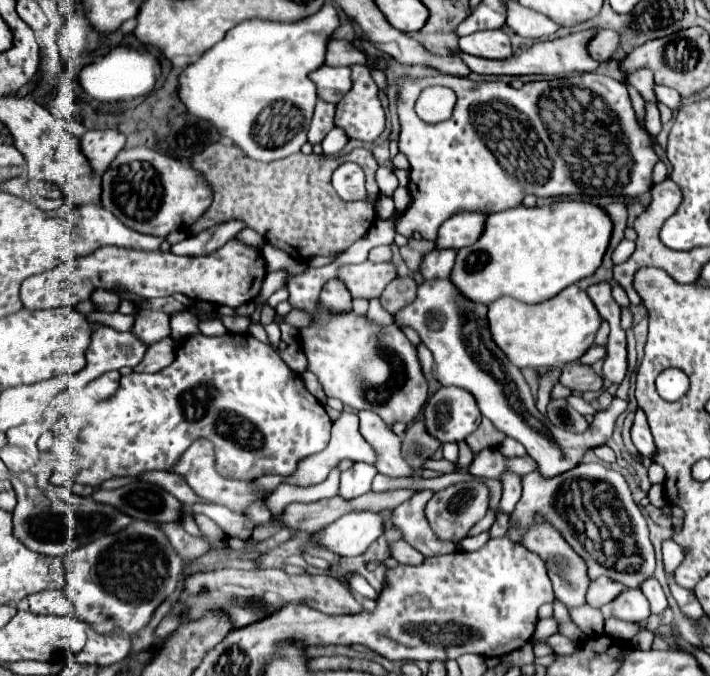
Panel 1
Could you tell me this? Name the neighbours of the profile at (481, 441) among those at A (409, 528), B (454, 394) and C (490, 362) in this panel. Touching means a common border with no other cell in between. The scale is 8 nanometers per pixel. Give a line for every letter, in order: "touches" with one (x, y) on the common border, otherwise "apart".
A: apart
B: touches (475, 429)
C: touches (494, 425)

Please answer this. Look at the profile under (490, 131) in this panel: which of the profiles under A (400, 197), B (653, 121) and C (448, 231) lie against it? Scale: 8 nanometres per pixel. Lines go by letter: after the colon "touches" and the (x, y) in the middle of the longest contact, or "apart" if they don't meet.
A: touches (410, 199)
B: touches (648, 133)
C: touches (456, 214)

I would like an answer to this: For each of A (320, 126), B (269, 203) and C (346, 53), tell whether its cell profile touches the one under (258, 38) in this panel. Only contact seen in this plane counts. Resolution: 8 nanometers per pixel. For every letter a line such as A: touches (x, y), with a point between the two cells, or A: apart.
A: touches (311, 119)
B: touches (252, 158)
C: touches (325, 50)

